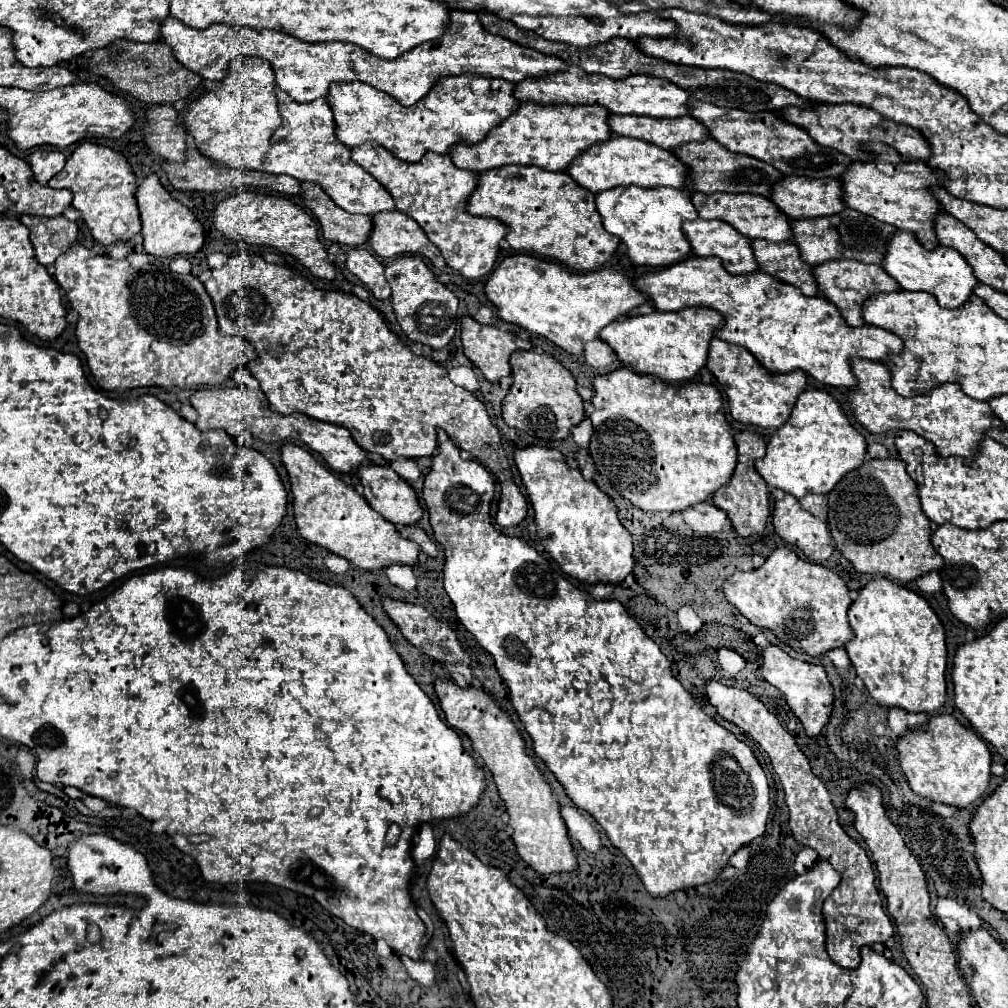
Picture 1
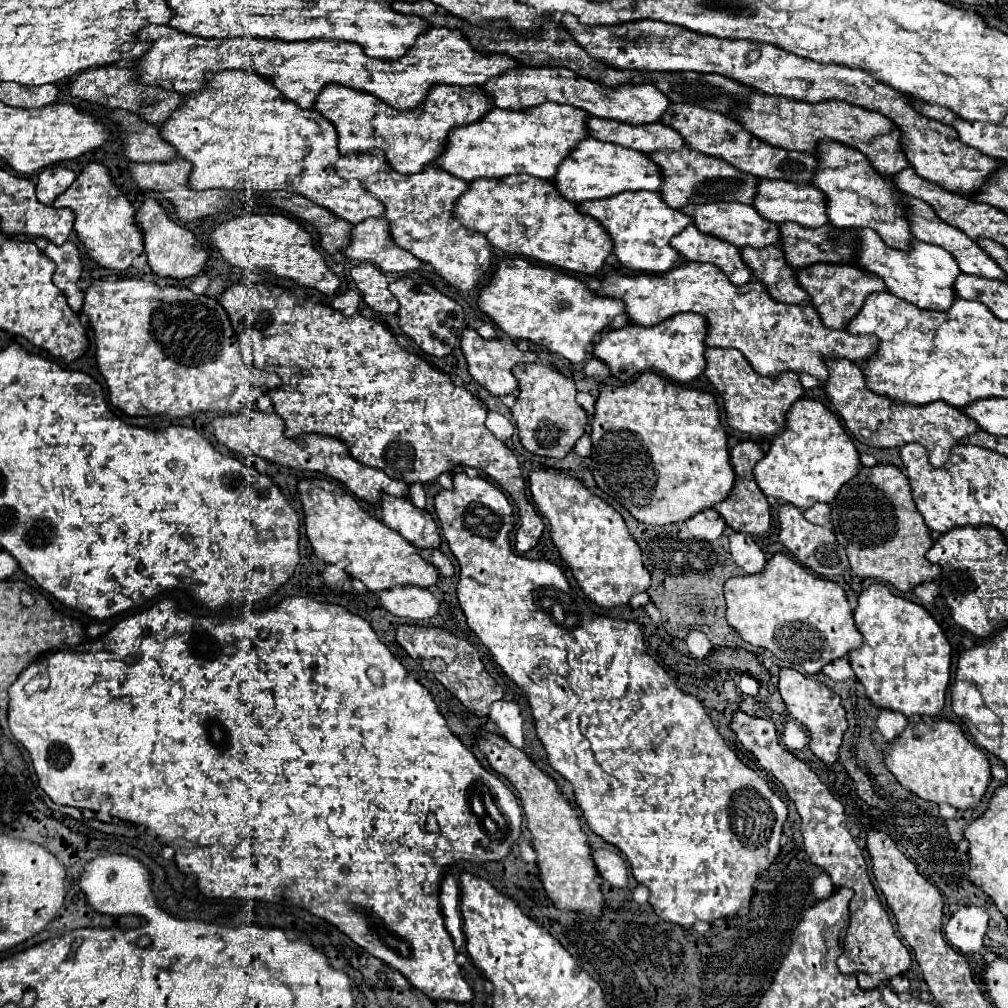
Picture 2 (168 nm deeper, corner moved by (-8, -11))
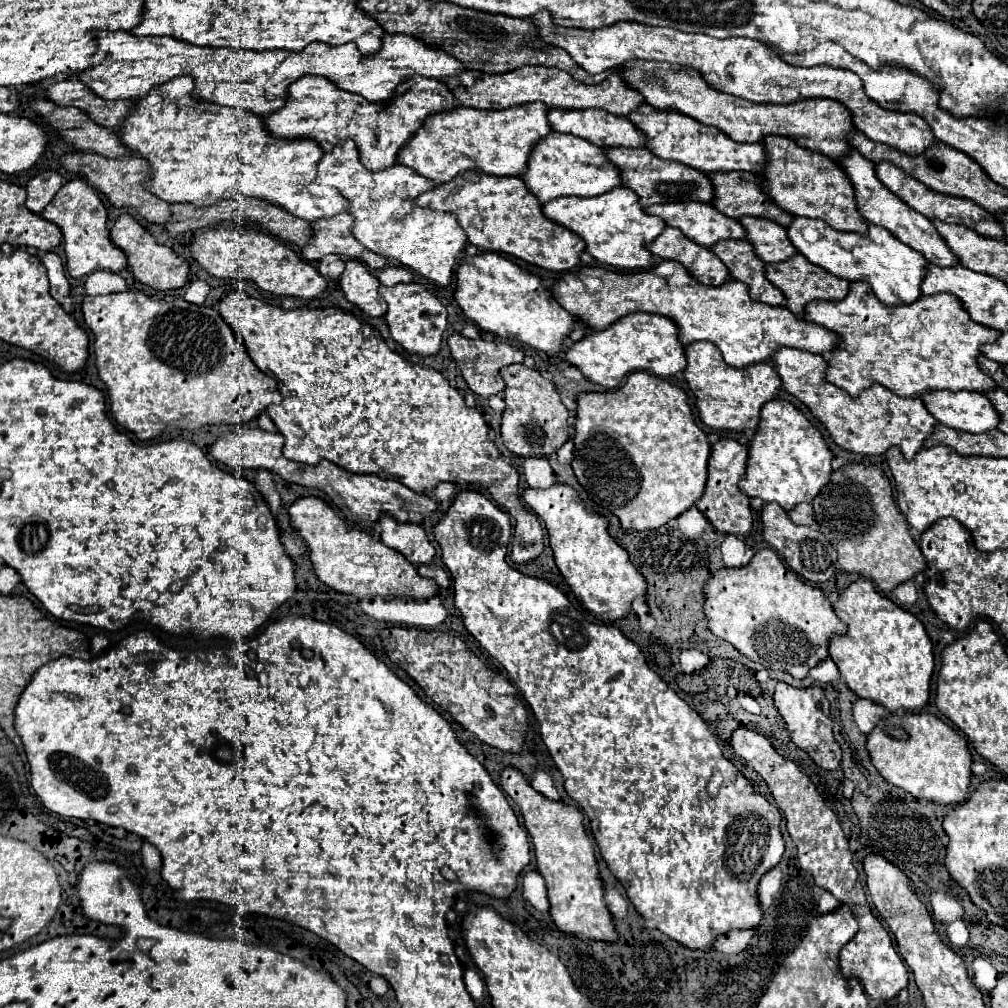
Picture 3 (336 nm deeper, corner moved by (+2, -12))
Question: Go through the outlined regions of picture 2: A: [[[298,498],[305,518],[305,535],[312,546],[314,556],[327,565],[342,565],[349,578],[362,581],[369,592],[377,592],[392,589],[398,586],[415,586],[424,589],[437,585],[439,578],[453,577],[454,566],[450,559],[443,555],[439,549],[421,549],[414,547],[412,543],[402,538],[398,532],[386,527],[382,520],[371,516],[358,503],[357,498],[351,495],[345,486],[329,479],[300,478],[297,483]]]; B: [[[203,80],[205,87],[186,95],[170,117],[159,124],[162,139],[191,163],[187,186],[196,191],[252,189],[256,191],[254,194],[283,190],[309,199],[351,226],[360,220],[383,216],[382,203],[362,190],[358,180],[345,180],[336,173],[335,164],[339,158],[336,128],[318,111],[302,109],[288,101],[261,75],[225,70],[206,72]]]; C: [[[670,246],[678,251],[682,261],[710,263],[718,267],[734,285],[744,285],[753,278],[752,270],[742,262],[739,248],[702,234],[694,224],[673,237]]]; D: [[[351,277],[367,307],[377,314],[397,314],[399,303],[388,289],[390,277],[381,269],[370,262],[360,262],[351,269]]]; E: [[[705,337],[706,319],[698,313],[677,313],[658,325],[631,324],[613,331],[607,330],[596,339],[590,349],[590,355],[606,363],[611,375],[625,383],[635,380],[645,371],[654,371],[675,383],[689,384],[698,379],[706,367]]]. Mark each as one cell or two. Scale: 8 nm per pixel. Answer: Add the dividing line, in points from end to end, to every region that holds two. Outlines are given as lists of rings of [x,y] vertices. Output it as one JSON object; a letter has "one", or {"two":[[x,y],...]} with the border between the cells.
{"A":{"two":[[419,550],[418,553],[438,571],[440,576]]},"B":"one","C":"one","D":"one","E":"one"}

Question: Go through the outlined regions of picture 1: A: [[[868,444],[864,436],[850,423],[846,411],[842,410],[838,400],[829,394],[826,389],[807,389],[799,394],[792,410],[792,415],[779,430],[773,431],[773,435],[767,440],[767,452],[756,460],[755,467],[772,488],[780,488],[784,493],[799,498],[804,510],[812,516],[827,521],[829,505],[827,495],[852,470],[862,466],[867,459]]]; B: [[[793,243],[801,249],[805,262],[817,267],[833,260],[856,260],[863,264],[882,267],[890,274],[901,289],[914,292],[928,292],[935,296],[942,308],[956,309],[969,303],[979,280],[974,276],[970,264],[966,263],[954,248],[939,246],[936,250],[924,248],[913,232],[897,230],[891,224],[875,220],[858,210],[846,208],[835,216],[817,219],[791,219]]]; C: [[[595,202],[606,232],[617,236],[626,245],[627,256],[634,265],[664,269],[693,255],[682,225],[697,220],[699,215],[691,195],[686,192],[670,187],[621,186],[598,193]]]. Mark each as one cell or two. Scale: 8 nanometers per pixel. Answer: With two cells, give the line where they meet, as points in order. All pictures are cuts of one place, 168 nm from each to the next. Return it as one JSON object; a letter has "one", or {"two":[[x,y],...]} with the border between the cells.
{"A":{"two":[[826,495],[807,493],[799,499]]},"B":{"two":[[897,230],[892,236],[881,266]]},"C":"one"}

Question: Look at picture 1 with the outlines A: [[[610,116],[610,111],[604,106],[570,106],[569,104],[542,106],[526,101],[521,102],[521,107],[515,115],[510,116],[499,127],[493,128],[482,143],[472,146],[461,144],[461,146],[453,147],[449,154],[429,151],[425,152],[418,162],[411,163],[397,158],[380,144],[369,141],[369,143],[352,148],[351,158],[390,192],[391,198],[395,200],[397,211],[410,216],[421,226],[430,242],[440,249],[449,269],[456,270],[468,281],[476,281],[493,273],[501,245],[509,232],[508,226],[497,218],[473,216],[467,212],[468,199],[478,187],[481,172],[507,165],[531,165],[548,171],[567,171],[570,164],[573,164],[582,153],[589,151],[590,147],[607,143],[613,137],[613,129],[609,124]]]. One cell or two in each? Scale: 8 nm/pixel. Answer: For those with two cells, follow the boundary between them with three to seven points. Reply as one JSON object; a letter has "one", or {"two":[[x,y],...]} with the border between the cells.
{"A":{"two":[[449,154],[451,160],[459,167],[480,173]]}}

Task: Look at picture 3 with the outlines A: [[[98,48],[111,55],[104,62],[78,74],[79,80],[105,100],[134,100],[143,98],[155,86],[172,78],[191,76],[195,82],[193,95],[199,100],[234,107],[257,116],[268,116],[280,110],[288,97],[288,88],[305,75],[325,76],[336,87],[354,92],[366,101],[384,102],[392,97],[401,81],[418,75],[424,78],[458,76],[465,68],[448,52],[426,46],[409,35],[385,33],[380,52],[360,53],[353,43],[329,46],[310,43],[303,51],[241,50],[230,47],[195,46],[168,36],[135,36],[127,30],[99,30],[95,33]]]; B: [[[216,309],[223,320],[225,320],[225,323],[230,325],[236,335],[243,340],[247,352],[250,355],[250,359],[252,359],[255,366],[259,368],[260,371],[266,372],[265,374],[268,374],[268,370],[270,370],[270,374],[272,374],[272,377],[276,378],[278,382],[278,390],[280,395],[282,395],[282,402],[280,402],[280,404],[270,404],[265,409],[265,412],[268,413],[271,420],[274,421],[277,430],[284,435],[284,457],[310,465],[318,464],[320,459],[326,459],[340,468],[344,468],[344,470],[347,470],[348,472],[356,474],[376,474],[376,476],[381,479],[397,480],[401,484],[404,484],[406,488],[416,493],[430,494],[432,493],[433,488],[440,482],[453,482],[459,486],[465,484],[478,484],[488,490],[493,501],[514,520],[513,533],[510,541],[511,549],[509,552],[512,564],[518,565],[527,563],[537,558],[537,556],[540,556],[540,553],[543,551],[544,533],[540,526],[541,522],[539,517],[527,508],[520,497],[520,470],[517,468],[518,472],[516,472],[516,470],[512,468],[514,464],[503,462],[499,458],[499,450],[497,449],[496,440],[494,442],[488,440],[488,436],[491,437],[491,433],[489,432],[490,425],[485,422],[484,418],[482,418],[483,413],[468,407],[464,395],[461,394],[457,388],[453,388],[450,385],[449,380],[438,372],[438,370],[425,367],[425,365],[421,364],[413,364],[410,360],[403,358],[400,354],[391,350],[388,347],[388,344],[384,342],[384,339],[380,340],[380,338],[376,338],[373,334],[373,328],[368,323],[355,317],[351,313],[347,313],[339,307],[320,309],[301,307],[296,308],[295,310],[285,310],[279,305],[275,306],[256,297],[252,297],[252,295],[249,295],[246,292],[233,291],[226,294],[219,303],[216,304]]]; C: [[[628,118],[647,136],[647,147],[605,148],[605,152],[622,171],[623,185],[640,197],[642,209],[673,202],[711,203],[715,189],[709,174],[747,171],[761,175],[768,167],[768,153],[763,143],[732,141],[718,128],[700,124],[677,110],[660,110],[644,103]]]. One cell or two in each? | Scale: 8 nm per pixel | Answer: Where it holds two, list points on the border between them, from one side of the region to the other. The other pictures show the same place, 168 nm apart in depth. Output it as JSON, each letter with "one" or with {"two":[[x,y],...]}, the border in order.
{"A":"one","B":"one","C":{"two":[[647,146],[663,159],[685,163],[689,167],[705,171],[708,174]]}}

